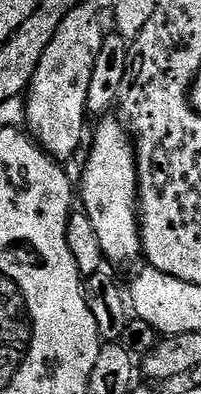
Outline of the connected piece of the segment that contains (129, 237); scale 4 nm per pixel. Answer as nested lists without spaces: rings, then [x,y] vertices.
[[[105,118],[98,124],[101,125],[91,132],[93,145],[89,148],[89,161],[81,172],[81,184],[79,180],[79,204],[87,218],[91,218],[95,234],[99,234],[99,246],[105,252],[106,261],[110,265],[129,264],[142,255],[137,153],[131,133],[120,119]]]

